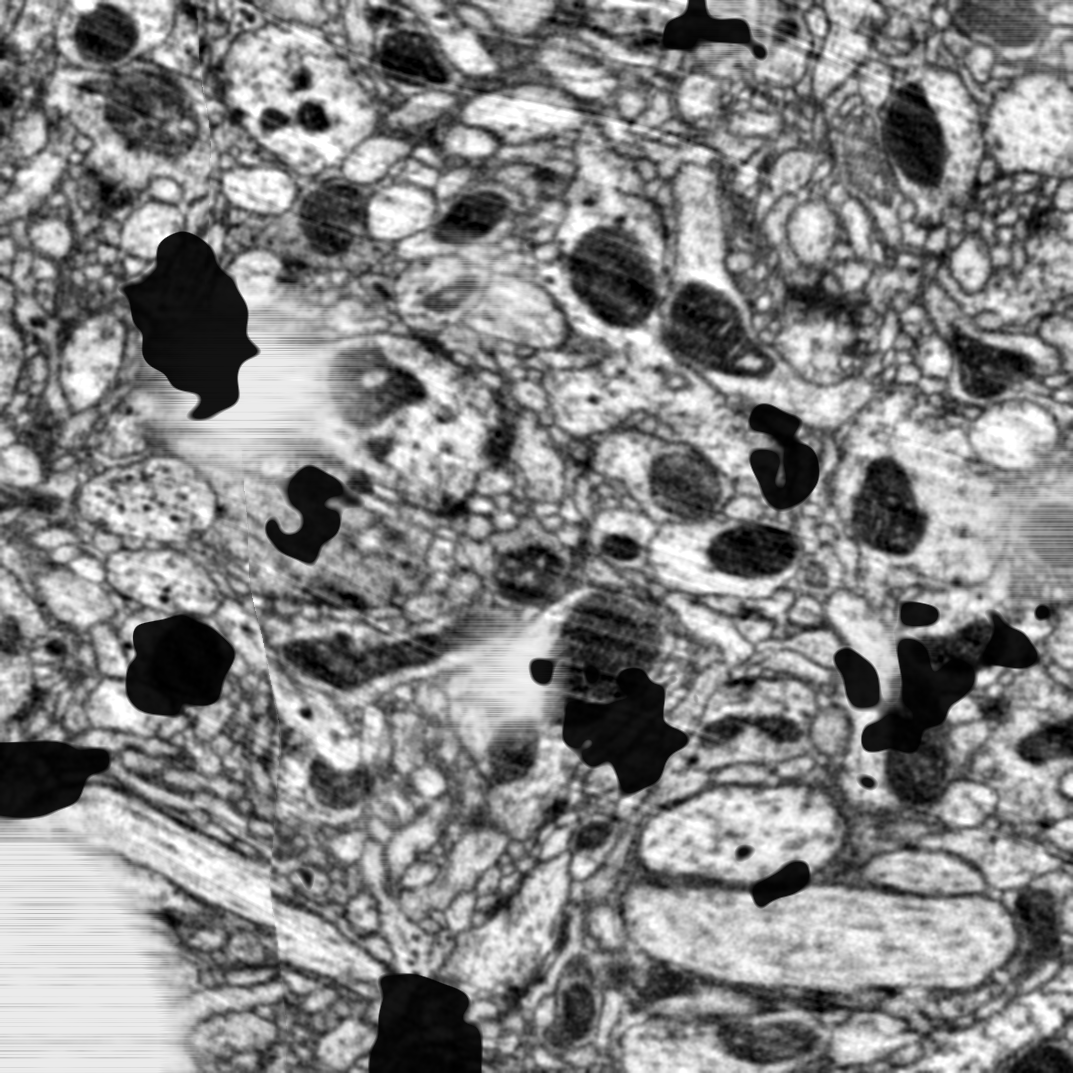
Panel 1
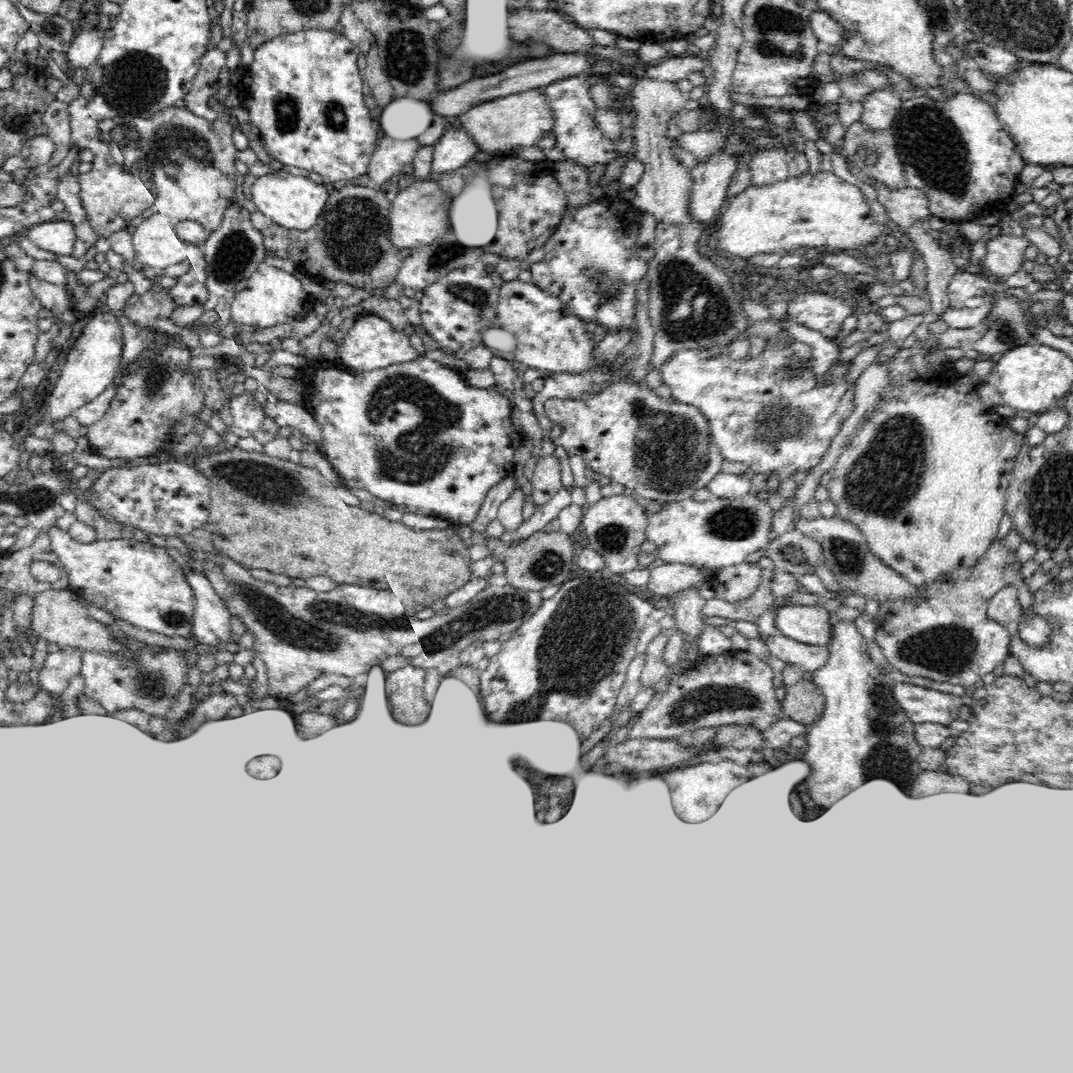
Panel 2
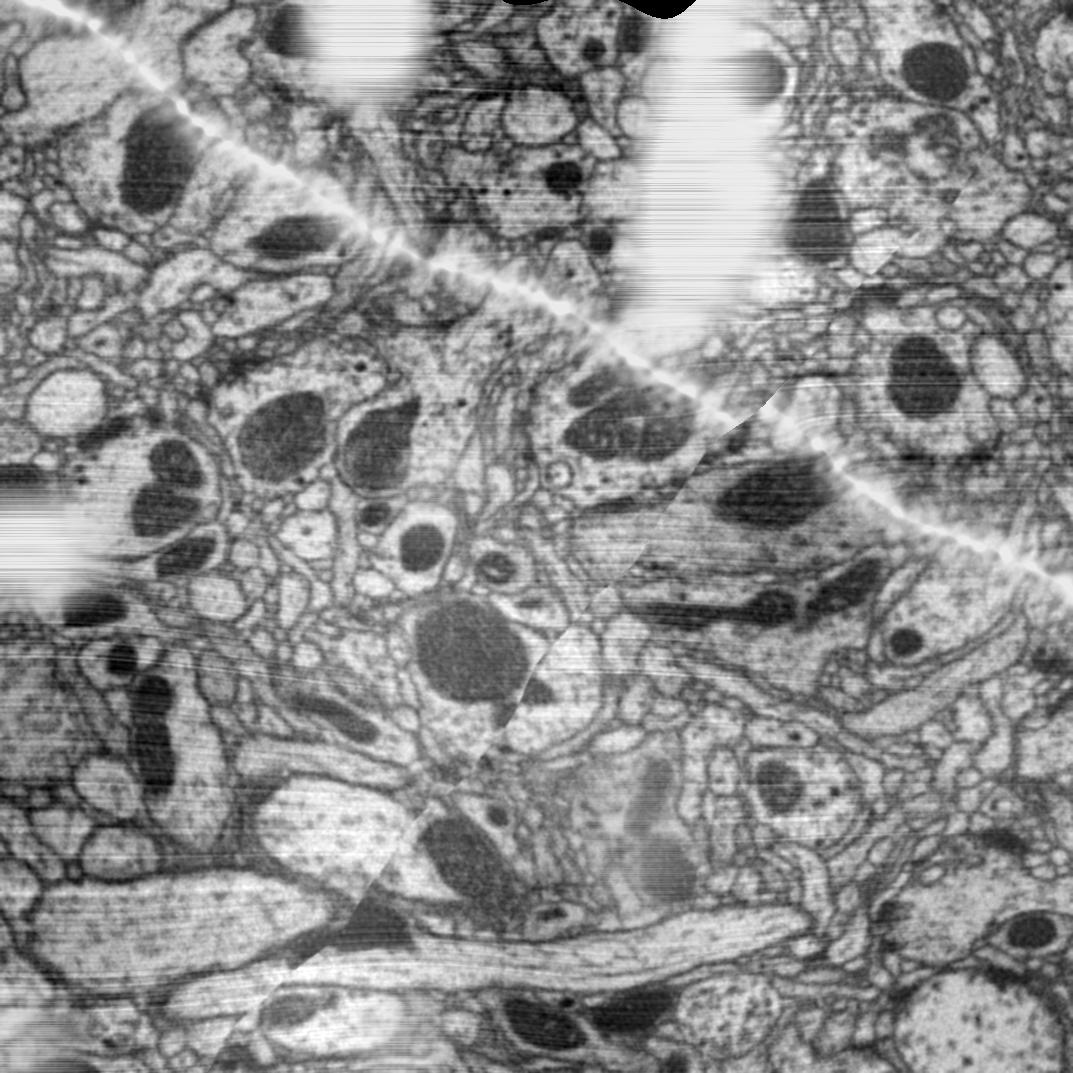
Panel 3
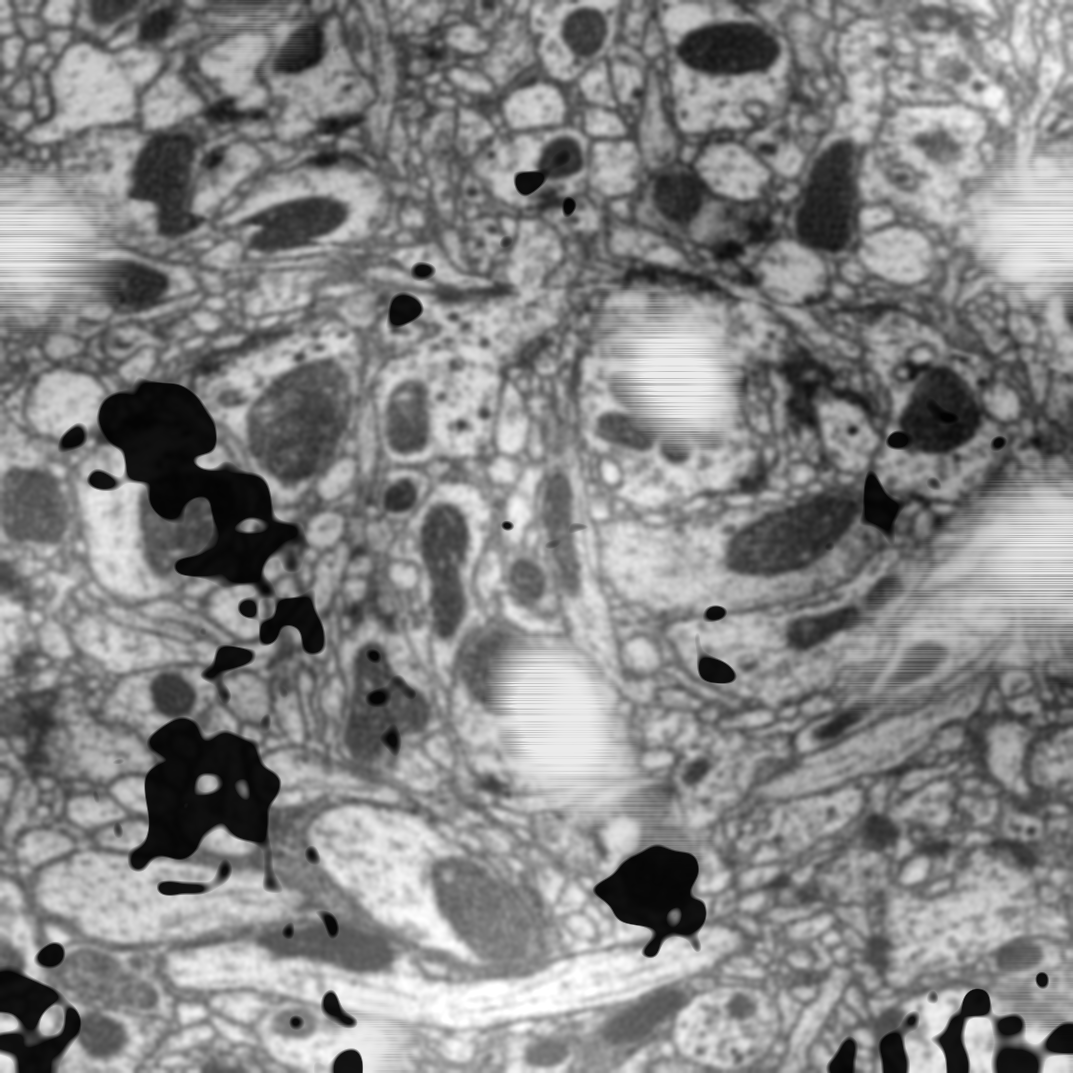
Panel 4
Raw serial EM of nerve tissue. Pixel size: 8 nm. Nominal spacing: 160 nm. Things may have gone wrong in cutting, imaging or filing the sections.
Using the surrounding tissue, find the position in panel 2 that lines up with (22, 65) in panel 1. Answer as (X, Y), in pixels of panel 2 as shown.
(40, 84)

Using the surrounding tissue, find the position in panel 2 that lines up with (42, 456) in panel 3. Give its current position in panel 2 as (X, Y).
(1042, 432)

